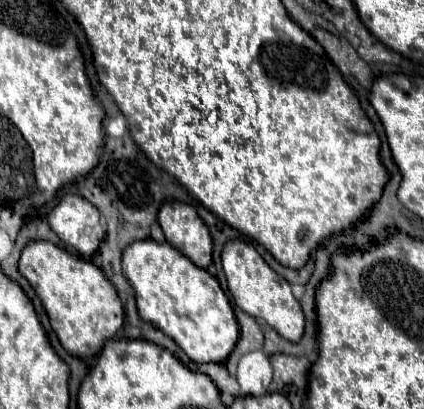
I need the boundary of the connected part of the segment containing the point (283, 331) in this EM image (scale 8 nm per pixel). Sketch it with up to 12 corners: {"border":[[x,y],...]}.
{"border":[[253,245],[221,261],[237,305],[297,343],[305,315]]}

